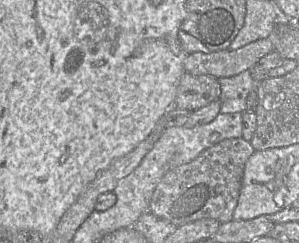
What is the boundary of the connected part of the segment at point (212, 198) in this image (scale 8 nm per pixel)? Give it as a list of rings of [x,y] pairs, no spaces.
[[[243,137],[230,138],[204,150],[189,163],[169,170],[155,188],[149,211],[177,227],[199,219],[215,219],[220,224],[233,220],[244,168],[255,152]]]

